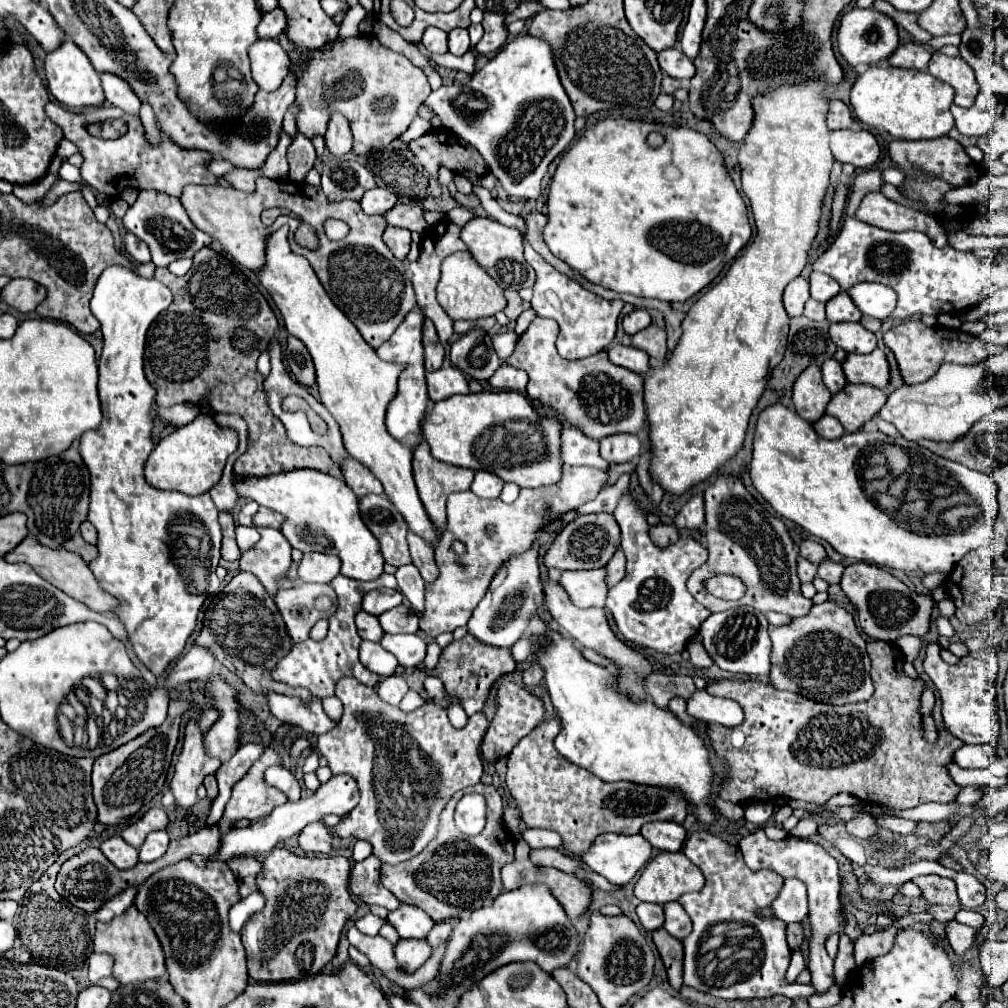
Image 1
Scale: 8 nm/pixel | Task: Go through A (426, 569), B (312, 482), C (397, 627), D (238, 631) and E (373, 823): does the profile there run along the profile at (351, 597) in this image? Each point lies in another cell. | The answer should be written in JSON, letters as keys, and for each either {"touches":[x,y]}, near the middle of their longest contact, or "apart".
{"A":"apart","B":{"touches":[359,580]},"C":"apart","D":{"touches":[282,681]},"E":{"touches":[355,679]}}

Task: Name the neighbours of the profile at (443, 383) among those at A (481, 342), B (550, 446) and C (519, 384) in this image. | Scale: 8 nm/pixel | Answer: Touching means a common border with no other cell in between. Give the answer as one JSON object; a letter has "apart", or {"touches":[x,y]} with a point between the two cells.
{"A":{"touches":[461,371]},"B":{"touches":[450,397]},"C":"apart"}

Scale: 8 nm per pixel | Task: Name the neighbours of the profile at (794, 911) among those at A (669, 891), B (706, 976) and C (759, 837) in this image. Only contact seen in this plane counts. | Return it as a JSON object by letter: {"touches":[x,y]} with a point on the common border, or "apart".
{"A":"apart","B":{"touches":[779,892]},"C":{"touches":[806,892]}}

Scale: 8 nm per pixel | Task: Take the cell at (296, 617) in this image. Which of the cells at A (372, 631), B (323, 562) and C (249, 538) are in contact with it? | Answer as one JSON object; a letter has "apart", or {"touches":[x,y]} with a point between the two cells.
{"A":"apart","B":{"touches":[314,582]},"C":"apart"}

